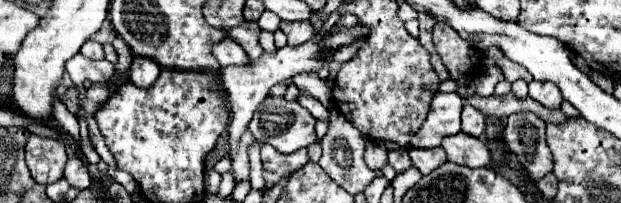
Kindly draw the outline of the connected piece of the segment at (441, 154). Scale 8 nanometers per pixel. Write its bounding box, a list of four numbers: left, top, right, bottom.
[408,148,446,174]

